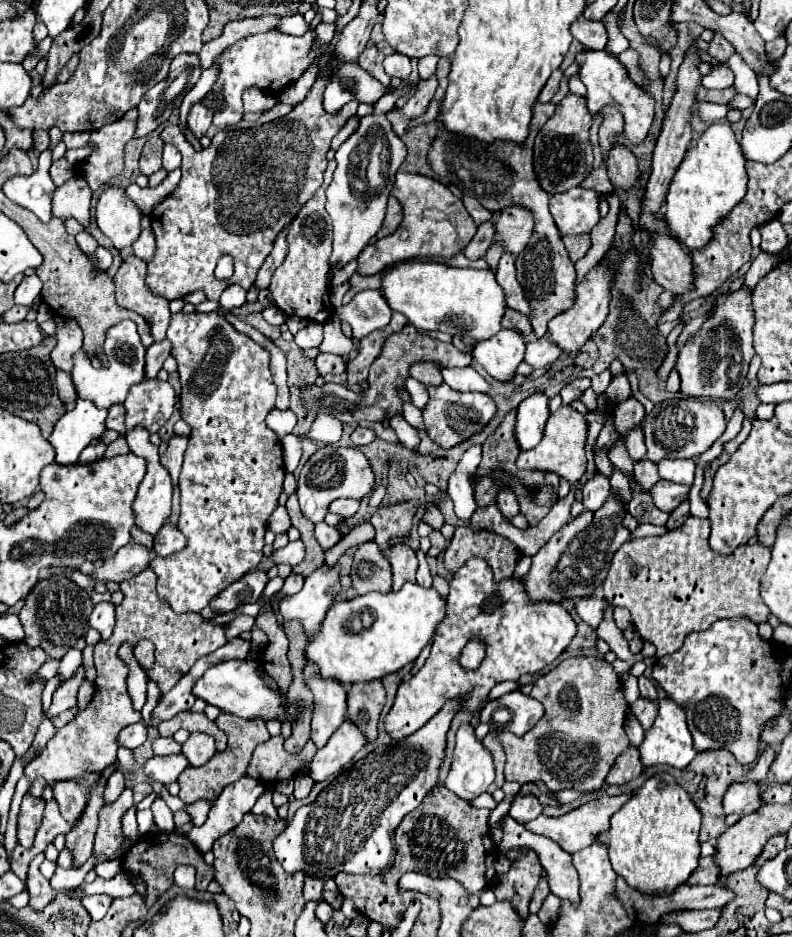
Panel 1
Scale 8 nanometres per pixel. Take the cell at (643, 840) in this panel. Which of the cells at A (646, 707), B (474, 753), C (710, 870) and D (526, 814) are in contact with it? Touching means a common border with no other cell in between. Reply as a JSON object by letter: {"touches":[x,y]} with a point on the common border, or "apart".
{"A":"apart","B":"apart","C":{"touches":[693,870]},"D":"apart"}

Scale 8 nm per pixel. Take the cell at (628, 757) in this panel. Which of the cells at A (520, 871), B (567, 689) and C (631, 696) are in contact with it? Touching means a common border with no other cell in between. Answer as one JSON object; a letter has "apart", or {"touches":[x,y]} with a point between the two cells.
{"A":"apart","B":{"touches":[614,763]},"C":"apart"}

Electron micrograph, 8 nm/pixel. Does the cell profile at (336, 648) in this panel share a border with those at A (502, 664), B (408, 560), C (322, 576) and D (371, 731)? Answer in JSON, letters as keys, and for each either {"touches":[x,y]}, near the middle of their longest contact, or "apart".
{"A":{"touches":[442,619]},"B":{"touches":[403,585]},"C":{"touches":[322,621]},"D":{"touches":[363,681]}}

